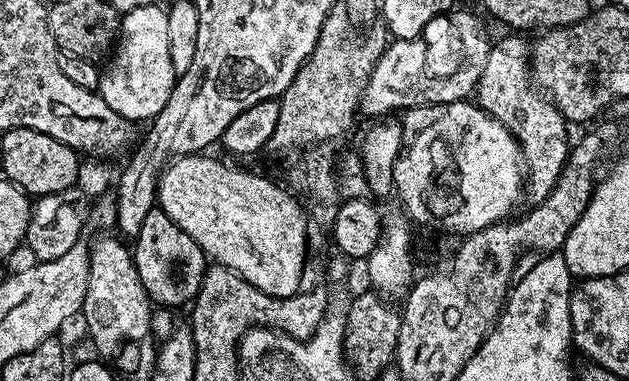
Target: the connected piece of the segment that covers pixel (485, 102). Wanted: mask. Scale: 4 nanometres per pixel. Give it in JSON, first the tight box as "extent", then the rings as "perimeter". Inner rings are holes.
{"extent":[473,34,572,205],"perimeter":[[[506,34],[503,40],[489,45],[484,70],[478,75],[473,95],[478,96],[477,107],[492,118],[496,118],[518,140],[522,148],[522,159],[528,165],[528,183],[524,192],[530,195],[531,205],[540,205],[556,186],[565,168],[572,147],[572,138],[566,133],[568,121],[562,116],[553,100],[547,98],[536,87],[530,71],[531,41],[522,34]]]}

